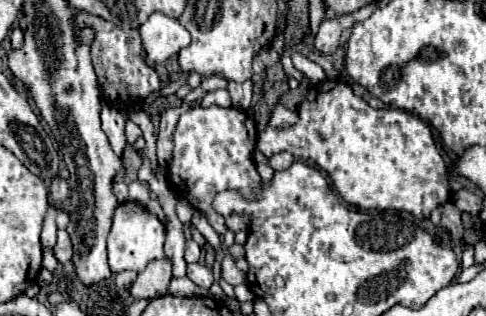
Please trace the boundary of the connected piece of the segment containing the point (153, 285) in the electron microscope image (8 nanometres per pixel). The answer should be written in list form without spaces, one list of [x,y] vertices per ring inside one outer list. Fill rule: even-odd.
[[[170,259],[154,260],[148,263],[148,267],[136,277],[136,291],[130,289],[130,293],[136,299],[152,299],[152,297],[160,297],[166,293],[166,283],[172,277]]]

